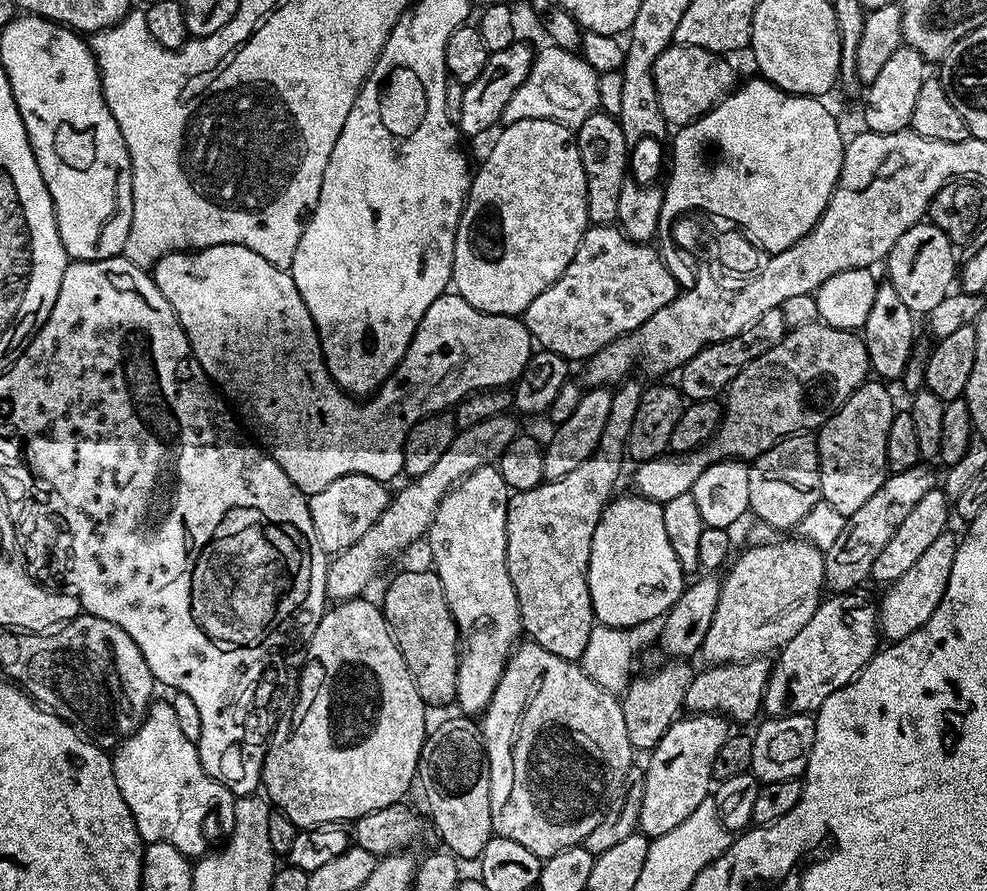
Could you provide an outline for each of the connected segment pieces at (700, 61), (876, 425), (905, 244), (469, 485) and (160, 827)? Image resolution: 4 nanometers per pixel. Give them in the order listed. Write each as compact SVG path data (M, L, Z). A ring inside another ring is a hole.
M673 42L652 67L654 90L658 94L658 106L665 125L683 126L699 116L705 116L719 100L737 87L736 72L727 64L723 55L686 42Z
M869 378L835 414L820 425L820 495L838 514L852 516L882 486L889 475L886 458L886 438L894 415L889 385L876 378Z
M931 222L916 224L898 242L894 242L892 249L888 251L886 265L888 264L887 283L898 290L902 302L910 306L913 314L927 314L946 298L954 281L958 276L958 259L956 260L957 249L950 238L938 230Z
M487 464L474 470L474 474L455 484L444 495L436 511L436 517L428 527L426 545L428 544L428 552L432 555L431 567L442 582L450 614L460 635L458 690L455 703L460 704L459 711L464 714L480 714L488 707L490 698L506 670L508 659L512 657L522 636L518 594L514 594L514 582L510 582L506 566L506 510L509 495L510 490L506 482L502 482L499 467Z
M167 699L159 700L148 705L148 713L140 723L139 730L133 736L121 740L115 749L112 756L114 778L118 782L122 798L126 798L126 806L130 806L130 814L145 845L166 842L177 848L183 856L199 858L206 852L204 831L207 828L221 828L221 833L224 834L234 830L234 806L237 797L233 796L232 791L226 786L210 778L210 774L206 774L200 761L198 744L182 734L171 703Z

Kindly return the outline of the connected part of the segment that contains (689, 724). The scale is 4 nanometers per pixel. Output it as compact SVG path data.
M710 712L685 715L668 727L663 738L651 749L649 756L652 757L646 763L646 790L642 794L642 814L638 825L643 835L655 838L674 830L678 822L694 814L698 802L709 799L714 784L711 764L730 735L728 727L730 724L725 717Z

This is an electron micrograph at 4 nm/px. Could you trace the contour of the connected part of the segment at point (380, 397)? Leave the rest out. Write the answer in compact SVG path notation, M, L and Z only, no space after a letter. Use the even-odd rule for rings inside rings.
M223 244L190 252L167 252L161 260L152 265L150 275L152 281L158 286L158 290L162 290L162 298L166 298L166 302L170 302L170 306L190 342L192 352L198 358L198 362L209 381L221 389L224 387L229 388L232 392L237 392L240 395L241 406L252 415L253 422L268 428L263 443L270 449L272 460L278 462L278 466L284 471L286 478L290 478L290 482L294 482L297 490L303 492L307 497L318 494L318 490L326 490L326 486L330 486L330 482L334 482L334 478L342 478L346 474L366 474L375 480L392 482L392 479L396 475L399 477L404 470L406 438L413 426L419 420L423 420L427 412L440 414L447 409L444 408L447 404L455 406L474 392L504 390L515 385L521 374L524 373L526 362L532 357L534 351L534 341L523 319L514 316L491 316L485 312L479 312L477 308L470 306L470 302L466 302L460 296L445 294L434 302L430 302L430 310L426 310L426 314L420 317L418 330L414 334L402 362L394 369L392 375L371 396L359 400L349 396L347 392L343 392L332 381L332 376L328 373L328 367L320 349L320 339L318 338L318 330L314 326L314 318L310 318L310 310L306 310L306 302L302 302L302 294L298 294L298 286L294 286L291 271L266 262L266 258L262 258L262 254L254 254L254 250L250 250L246 246Z

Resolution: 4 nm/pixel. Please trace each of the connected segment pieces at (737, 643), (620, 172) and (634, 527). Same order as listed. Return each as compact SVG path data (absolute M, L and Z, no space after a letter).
M795 539L753 543L731 561L728 577L723 577L720 585L714 620L699 651L709 665L734 664L768 654L764 652L775 653L810 622L825 591L824 552L809 540Z
M603 110L592 112L579 128L575 129L578 154L582 154L582 170L586 170L586 214L589 225L611 225L618 214L618 197L624 181L629 179L628 148L630 142L622 134L619 119Z
M617 495L604 507L604 513L600 516L594 538L590 542L588 589L592 599L592 613L599 623L611 628L636 630L639 624L648 624L651 620L659 621L668 613L670 606L678 602L686 587L686 573L666 534L666 525L662 519L664 506L645 496L631 495Z

